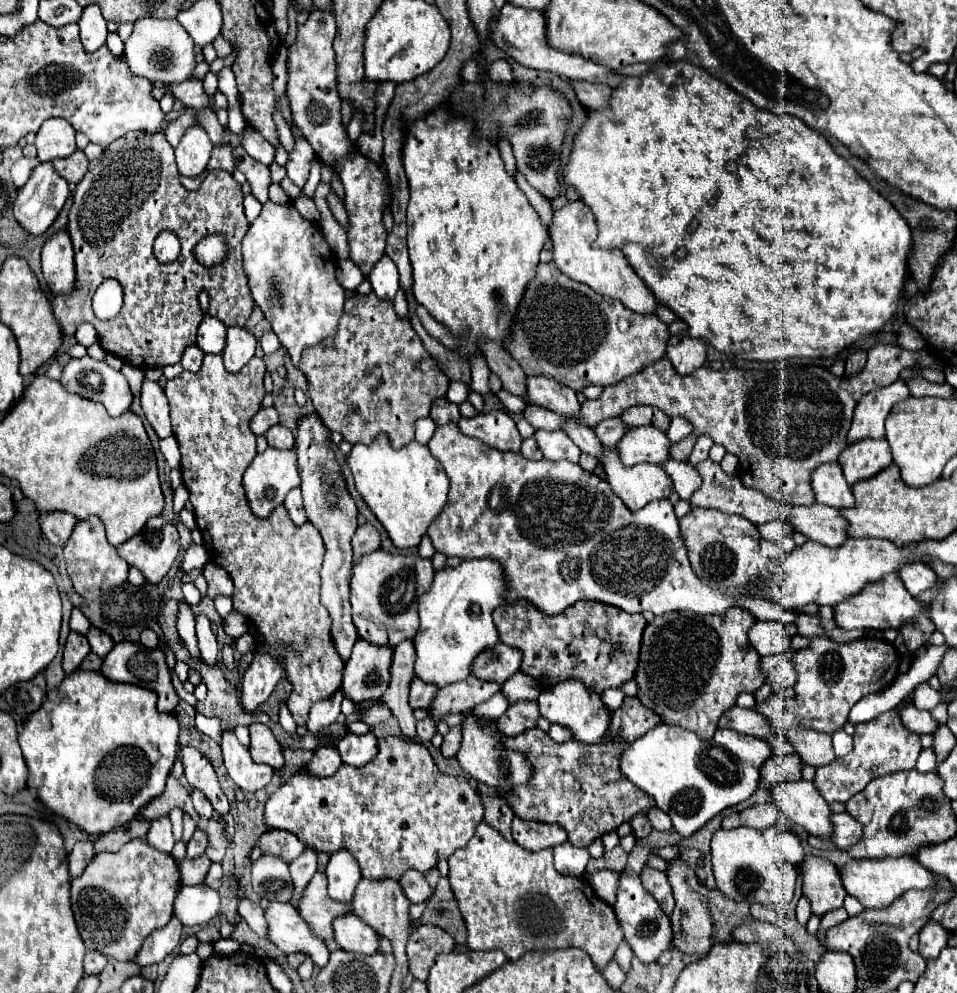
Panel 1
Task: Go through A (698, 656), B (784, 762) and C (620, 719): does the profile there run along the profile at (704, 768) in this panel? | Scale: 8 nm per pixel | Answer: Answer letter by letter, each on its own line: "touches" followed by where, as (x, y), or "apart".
A: touches (690, 730)
B: touches (759, 769)
C: touches (644, 733)

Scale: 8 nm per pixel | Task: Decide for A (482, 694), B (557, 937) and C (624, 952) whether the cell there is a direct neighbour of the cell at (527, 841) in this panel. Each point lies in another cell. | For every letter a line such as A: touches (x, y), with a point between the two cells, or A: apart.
A: apart
B: touches (529, 850)
C: apart

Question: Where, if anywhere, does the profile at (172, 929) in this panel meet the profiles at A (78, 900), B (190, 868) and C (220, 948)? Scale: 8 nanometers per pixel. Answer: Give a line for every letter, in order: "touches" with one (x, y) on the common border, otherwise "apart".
A: touches (149, 934)
B: apart
C: apart

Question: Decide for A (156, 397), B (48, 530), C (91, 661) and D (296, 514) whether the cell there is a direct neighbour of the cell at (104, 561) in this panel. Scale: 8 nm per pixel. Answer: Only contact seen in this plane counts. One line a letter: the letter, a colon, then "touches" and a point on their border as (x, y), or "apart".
A: apart
B: touches (71, 533)
C: apart
D: apart

